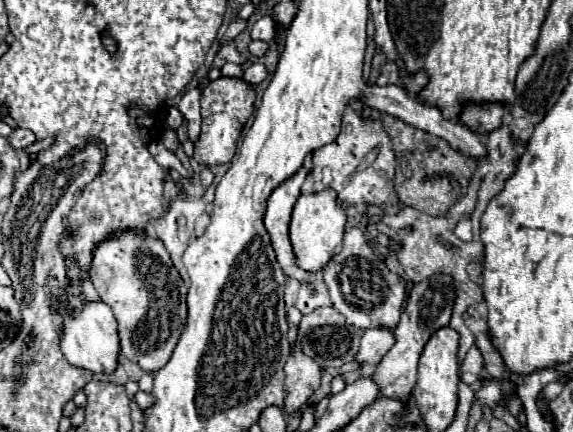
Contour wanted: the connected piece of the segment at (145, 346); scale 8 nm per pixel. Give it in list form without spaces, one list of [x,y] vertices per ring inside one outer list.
[[[126,231],[94,249],[90,281],[118,319],[122,355],[154,373],[166,365],[186,325],[186,285],[160,239]]]

